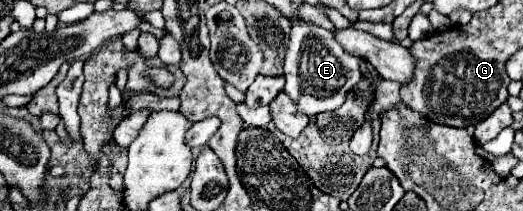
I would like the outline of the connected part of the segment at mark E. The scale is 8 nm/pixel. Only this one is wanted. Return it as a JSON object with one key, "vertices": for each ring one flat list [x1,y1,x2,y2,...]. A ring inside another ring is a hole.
{"vertices":[[294,19,292,39,284,61,284,93,296,103,300,113,314,117,340,107,340,103,344,103,346,91,350,91,360,81,360,75,360,59,348,55,340,43,332,39,330,31]]}

